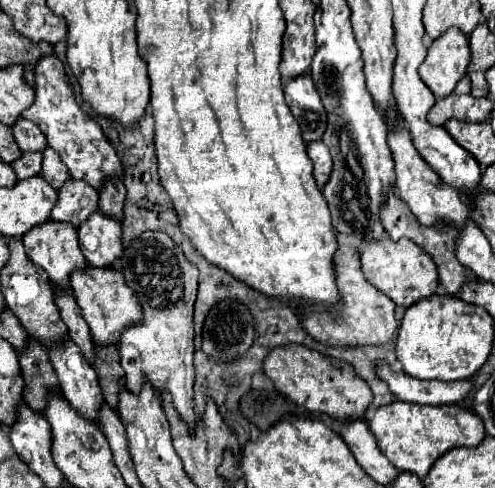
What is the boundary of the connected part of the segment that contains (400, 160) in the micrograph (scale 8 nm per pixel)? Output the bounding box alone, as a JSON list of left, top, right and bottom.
[388,124,468,226]

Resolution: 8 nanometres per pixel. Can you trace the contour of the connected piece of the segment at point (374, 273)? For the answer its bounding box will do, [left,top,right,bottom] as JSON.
[358,234,438,308]

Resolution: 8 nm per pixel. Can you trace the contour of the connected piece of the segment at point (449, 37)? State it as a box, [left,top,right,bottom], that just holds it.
[418,28,468,98]

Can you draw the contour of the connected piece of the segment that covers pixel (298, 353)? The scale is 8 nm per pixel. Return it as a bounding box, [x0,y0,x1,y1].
[264,344,372,418]

